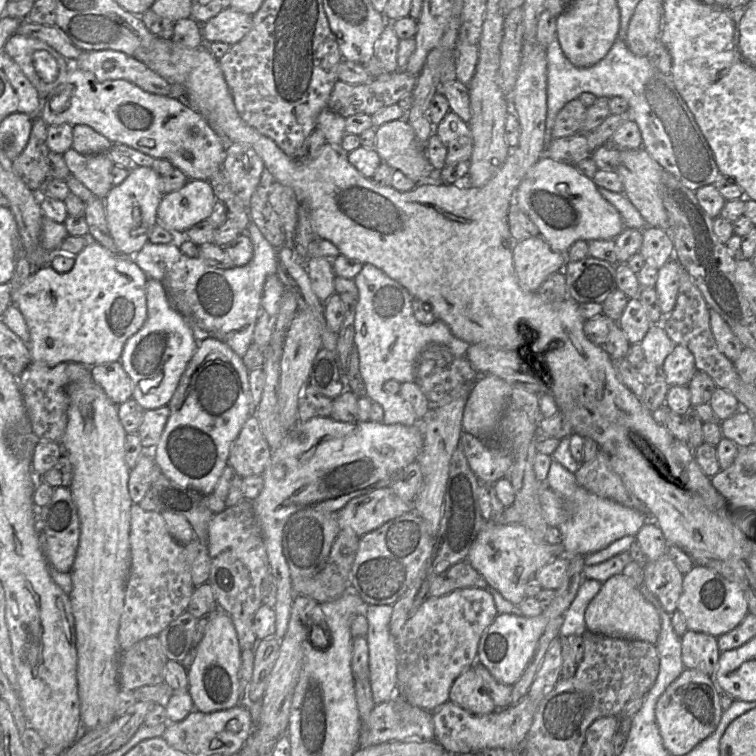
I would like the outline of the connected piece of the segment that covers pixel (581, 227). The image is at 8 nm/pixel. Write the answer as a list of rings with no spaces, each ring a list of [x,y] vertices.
[[[544,155],[524,176],[514,193],[514,203],[538,227],[540,236],[553,250],[566,255],[577,240],[615,240],[625,225],[619,211],[598,191],[593,178],[581,174],[576,165],[553,160]]]

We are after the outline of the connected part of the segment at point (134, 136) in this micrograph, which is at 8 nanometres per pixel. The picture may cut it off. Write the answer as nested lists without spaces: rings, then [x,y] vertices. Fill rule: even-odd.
[[[69,61],[69,70],[66,76],[65,84],[70,84],[73,86],[73,89],[70,90],[70,99],[62,107],[62,110],[54,110],[52,106],[50,106],[50,94],[44,98],[44,106],[41,112],[41,118],[48,126],[59,126],[62,124],[70,124],[72,126],[78,124],[84,124],[91,128],[93,128],[96,132],[105,136],[109,139],[113,144],[125,144],[131,148],[134,148],[144,154],[147,154],[151,157],[155,157],[158,159],[168,160],[176,169],[180,169],[189,180],[207,180],[217,171],[222,169],[223,162],[226,157],[226,147],[227,141],[222,139],[208,124],[207,120],[197,112],[193,107],[191,107],[185,100],[178,100],[175,98],[171,98],[169,96],[161,96],[153,93],[149,93],[139,88],[138,86],[126,81],[126,80],[108,80],[103,82],[98,82],[93,73],[81,70],[76,66],[75,61]]]

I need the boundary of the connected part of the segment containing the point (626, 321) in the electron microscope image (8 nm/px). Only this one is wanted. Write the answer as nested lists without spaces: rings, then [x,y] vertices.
[[[638,296],[632,297],[617,322],[630,344],[641,343],[652,323]]]

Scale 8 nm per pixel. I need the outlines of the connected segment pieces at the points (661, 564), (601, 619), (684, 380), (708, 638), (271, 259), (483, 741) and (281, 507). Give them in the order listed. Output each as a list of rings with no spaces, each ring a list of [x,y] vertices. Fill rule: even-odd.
[[[666,554],[643,566],[643,584],[670,615],[677,610],[682,581],[683,575]]]
[[[622,574],[614,575],[601,584],[600,590],[585,610],[584,621],[587,631],[612,638],[640,640],[653,645],[658,640],[661,630],[656,609]]]
[[[675,345],[661,367],[669,386],[688,385],[697,371],[693,353],[683,345]]]
[[[687,630],[681,637],[681,657],[685,669],[714,675],[720,653],[714,636]]]
[[[253,222],[249,223],[246,234],[251,239],[254,254],[250,262],[241,267],[212,267],[200,257],[184,255],[173,243],[153,244],[148,241],[134,256],[134,262],[149,279],[162,283],[169,304],[183,317],[197,342],[206,338],[218,339],[240,357],[253,342],[265,280],[277,271],[276,249]]]
[[[556,638],[546,652],[529,692],[518,704],[496,709],[489,714],[474,715],[448,700],[435,711],[429,711],[433,713],[434,741],[450,754],[482,753],[491,748],[516,749],[526,738],[540,701],[561,678],[561,666],[561,639]]]
[[[314,417],[298,422],[288,431],[281,445],[273,451],[262,474],[262,490],[252,501],[264,538],[270,572],[277,585],[273,637],[281,640],[285,636],[294,599],[290,570],[282,548],[283,530],[290,516],[307,508],[338,513],[352,499],[389,487],[404,467],[416,461],[422,444],[421,420],[413,425],[387,425],[371,421],[345,423],[331,417]]]

